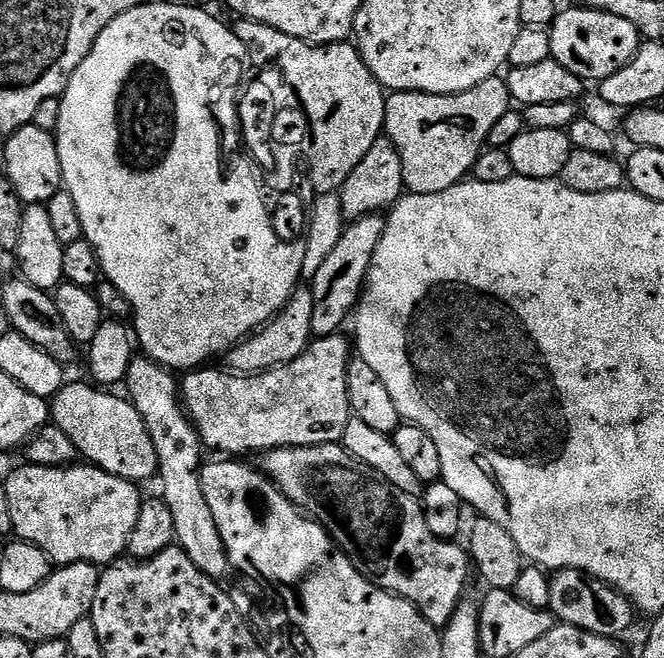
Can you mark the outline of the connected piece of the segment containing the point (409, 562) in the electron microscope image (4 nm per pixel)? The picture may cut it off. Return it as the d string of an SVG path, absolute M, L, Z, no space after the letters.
M343 443L271 448L259 460L260 471L276 483L291 504L295 504L304 515L318 521L330 533L336 547L352 559L352 565L371 584L409 600L436 628L444 629L450 618L454 618L454 610L458 610L458 606L465 599L468 575L471 577L474 569L467 551L461 545L459 548L459 543L439 540L437 536L430 534L430 526L426 526L423 503L417 497L398 490L398 486L382 478L378 470L351 456L344 449Z

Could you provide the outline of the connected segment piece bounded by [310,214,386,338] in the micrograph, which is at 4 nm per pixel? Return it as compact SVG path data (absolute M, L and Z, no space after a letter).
M380 214L361 216L359 220L351 221L338 238L338 246L324 256L321 264L315 265L313 272L316 273L310 281L314 298L313 337L335 336L347 320L349 323L364 291L364 281L368 278L374 250L378 250L378 242L382 242L385 223L385 217Z

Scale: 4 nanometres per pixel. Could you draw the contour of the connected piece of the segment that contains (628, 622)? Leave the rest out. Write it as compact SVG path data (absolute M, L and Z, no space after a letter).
M562 568L551 573L548 608L559 623L590 632L596 638L620 638L623 632L631 630L632 623L638 619L636 607L627 596L601 580L589 579L573 568Z

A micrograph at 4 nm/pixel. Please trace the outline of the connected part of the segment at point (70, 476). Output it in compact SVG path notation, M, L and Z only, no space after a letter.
M27 462L21 463L21 468L16 468L8 476L8 481L3 481L2 486L6 490L6 498L10 502L10 518L12 519L12 532L19 539L24 540L28 544L33 544L42 549L52 560L53 565L63 566L66 564L77 564L78 562L86 562L87 564L95 564L97 566L107 566L113 560L121 559L128 551L128 539L130 534L134 534L134 525L138 522L138 510L142 503L142 495L135 483L130 480L123 480L114 474L110 474L106 470L97 468L87 462L73 462L63 468L51 468L50 466L38 466Z

